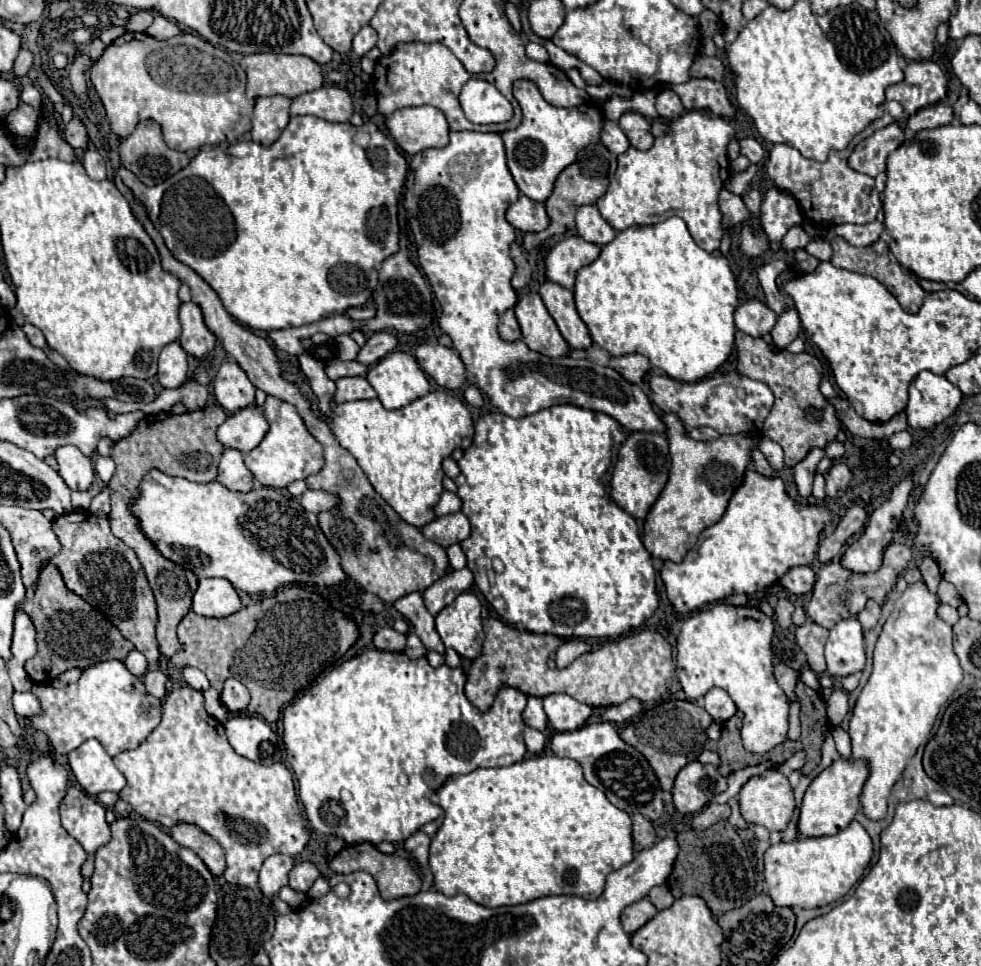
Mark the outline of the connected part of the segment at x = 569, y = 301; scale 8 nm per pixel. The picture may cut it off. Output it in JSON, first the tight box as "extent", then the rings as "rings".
{"extent":[539,281,591,349],"rings":[[[545,281],[539,287],[539,295],[541,295],[547,311],[555,319],[561,335],[569,343],[569,347],[571,349],[587,349],[591,345],[591,335],[589,335],[587,325],[581,321],[581,317],[575,309],[573,291],[565,289],[559,283]]]}

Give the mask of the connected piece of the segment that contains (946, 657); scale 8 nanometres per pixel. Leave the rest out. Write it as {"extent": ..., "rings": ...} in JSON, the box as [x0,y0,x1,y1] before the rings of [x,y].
{"extent":[849,583,963,821],"rings":[[[913,583],[909,585],[895,601],[895,609],[891,611],[889,619],[883,625],[883,631],[877,639],[875,653],[873,653],[873,671],[863,687],[863,691],[857,697],[857,703],[853,707],[853,717],[849,721],[849,737],[853,745],[853,761],[863,759],[869,767],[869,777],[861,791],[861,811],[871,821],[881,821],[887,815],[887,799],[891,793],[891,787],[911,761],[911,757],[917,753],[919,745],[925,747],[929,741],[935,719],[939,715],[941,705],[947,703],[947,699],[953,695],[953,691],[959,687],[963,679],[963,669],[959,665],[957,655],[953,653],[953,633],[951,625],[941,621],[937,617],[937,597],[927,589],[925,583]]]}

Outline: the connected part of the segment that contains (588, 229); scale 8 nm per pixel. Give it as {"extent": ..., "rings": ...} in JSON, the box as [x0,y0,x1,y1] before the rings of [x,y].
{"extent":[577,205,615,245],"rings":[[[583,205],[577,209],[577,233],[597,245],[607,245],[615,237],[615,229],[603,219],[595,205]]]}

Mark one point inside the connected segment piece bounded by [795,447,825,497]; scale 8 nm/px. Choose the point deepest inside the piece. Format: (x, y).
(804, 470)

